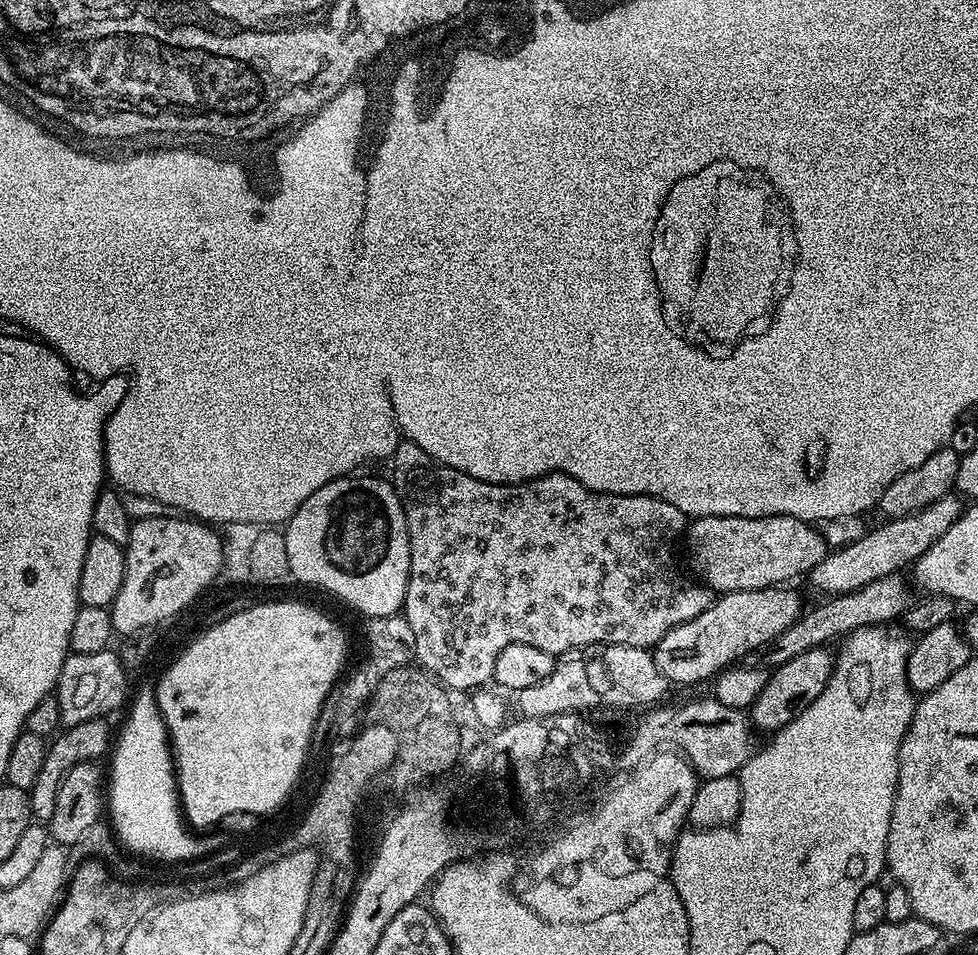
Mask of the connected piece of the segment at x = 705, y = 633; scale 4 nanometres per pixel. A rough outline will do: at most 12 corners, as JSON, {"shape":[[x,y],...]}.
{"shape":[[792,586],[723,593],[656,643],[672,686],[711,681],[801,615]]}

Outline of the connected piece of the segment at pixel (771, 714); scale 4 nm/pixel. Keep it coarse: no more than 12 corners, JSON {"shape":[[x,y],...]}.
{"shape":[[811,648],[771,669],[750,724],[779,732],[822,694],[833,653]]}

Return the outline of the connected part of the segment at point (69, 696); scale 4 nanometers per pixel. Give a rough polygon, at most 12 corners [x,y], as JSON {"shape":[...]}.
{"shape":[[115,651],[68,655],[54,689],[61,725],[130,696]]}

